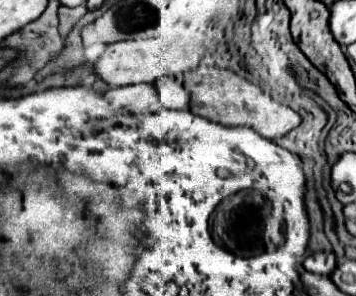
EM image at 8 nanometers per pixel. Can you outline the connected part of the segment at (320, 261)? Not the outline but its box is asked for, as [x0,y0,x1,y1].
[303,251,337,275]

